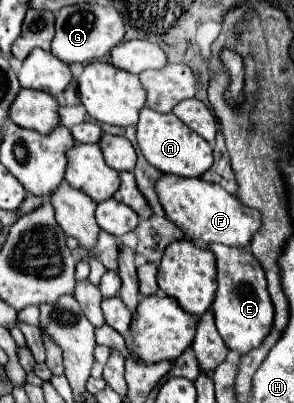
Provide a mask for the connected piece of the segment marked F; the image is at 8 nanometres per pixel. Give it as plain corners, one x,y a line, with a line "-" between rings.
161,175
155,181
155,193
169,221
173,221
189,239
201,239
205,245
223,243
231,247
249,247
253,233
261,225
261,217
255,209
239,203
235,195
229,195
217,183
207,183
203,179

